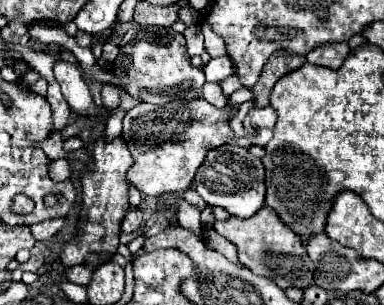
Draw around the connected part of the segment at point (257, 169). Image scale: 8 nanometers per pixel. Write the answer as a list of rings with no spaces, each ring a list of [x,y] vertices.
[[[222,145],[218,149],[208,151],[202,167],[198,169],[198,175],[194,177],[194,183],[206,205],[224,207],[230,215],[244,219],[264,207],[264,167],[262,161],[250,155],[246,147]]]

